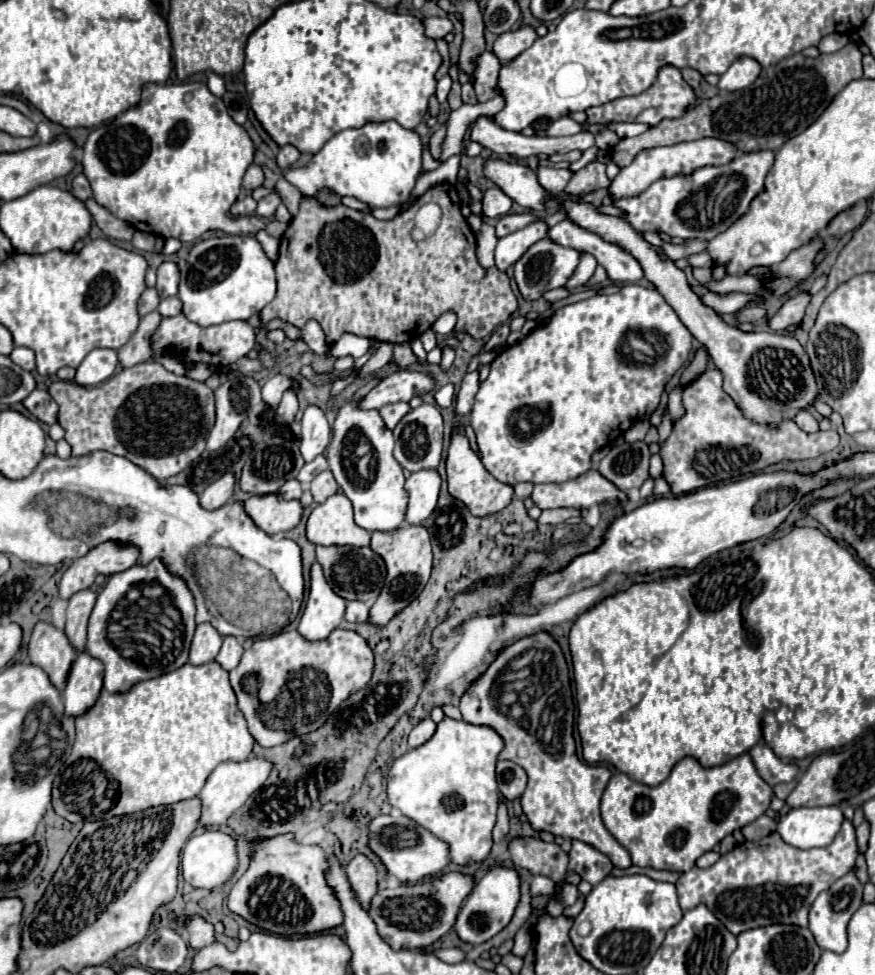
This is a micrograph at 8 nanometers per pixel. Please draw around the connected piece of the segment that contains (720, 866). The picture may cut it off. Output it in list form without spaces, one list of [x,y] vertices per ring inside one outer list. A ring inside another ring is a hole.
[[[844,820],[830,846],[812,850],[794,848],[786,844],[778,832],[772,832],[760,842],[738,844],[734,850],[722,854],[710,868],[684,872],[676,882],[678,900],[682,910],[706,904],[734,936],[768,924],[808,926],[808,912],[816,896],[828,890],[840,876],[852,872],[856,856],[856,828],[850,820]]]

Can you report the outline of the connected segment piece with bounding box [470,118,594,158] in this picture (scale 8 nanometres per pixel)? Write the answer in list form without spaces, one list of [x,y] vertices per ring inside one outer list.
[[[478,118],[470,132],[470,140],[478,142],[482,148],[488,148],[500,156],[512,154],[518,158],[538,156],[538,154],[564,154],[570,150],[586,150],[594,146],[594,134],[590,130],[572,134],[572,136],[524,136],[508,130],[500,130],[490,118]]]

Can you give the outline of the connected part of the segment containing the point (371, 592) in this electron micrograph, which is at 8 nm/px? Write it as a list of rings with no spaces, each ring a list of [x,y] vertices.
[[[316,546],[316,560],[320,562],[326,582],[344,600],[374,602],[384,584],[384,560],[372,552],[370,546]]]

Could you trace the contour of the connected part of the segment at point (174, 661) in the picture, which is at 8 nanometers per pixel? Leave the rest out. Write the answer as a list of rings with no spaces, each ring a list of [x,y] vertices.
[[[160,558],[112,574],[98,592],[86,642],[86,652],[104,662],[104,688],[124,692],[136,682],[184,666],[196,630],[194,614],[196,604],[188,584],[172,574]]]

